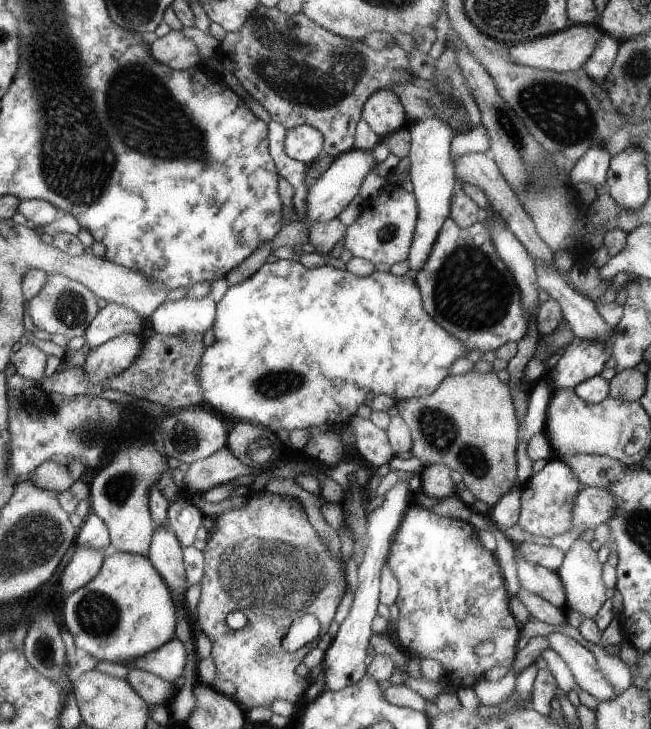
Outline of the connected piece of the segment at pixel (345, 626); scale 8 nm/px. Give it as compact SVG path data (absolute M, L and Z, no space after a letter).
M399 481L383 495L382 505L367 514L367 530L365 531L367 544L364 560L358 566L358 590L354 594L354 603L348 617L340 624L340 630L332 639L323 659L327 691L343 690L362 681L367 674L366 657L370 638L375 634L372 630L372 620L377 615L379 605L381 573L387 564L394 534L410 506L409 492L409 484L406 481Z

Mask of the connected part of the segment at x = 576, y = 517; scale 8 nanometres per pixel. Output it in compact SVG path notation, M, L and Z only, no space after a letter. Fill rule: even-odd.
M582 485L573 502L573 528L562 535L554 536L550 540L551 546L565 554L583 532L596 529L602 523L608 523L615 507L615 499L608 488Z

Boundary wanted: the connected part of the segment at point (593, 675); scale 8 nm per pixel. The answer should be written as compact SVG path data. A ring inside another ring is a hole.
M552 632L545 638L548 640L549 648L558 653L568 665L578 686L597 703L612 701L616 697L590 650L560 632Z

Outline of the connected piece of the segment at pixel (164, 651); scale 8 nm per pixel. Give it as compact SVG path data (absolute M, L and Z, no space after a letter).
M175 637L173 641L169 641L154 653L149 653L134 663L124 665L129 669L150 672L163 680L174 683L186 670L187 656L188 652L184 644Z

